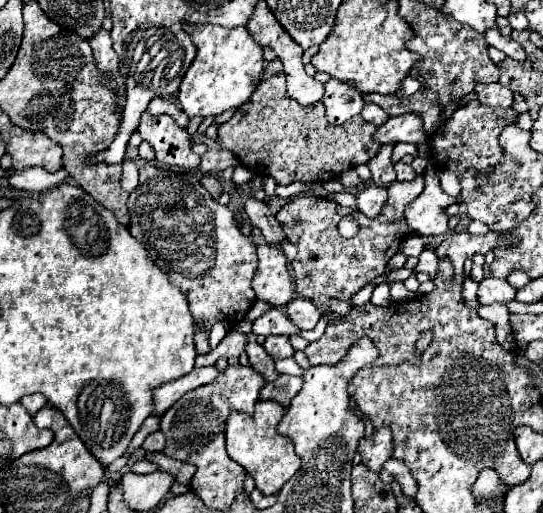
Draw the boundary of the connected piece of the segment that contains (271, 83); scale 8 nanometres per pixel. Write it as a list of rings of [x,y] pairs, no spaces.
[[[268,62],[264,78],[260,81],[248,104],[240,106],[234,116],[218,128],[218,142],[230,150],[242,166],[258,176],[272,176],[276,184],[292,182],[324,182],[338,178],[342,172],[368,164],[380,144],[374,142],[376,124],[354,116],[348,124],[332,126],[326,122],[324,106],[316,104],[312,110],[302,108],[286,92],[286,76],[282,62]]]

